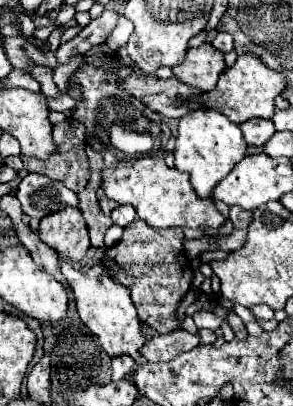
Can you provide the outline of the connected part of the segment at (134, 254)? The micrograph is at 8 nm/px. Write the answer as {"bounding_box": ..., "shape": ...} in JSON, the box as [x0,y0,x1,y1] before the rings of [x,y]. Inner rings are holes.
{"bounding_box":[103,219,193,335],"shape":[[[141,219],[127,225],[121,239],[103,255],[107,275],[131,289],[131,299],[139,311],[139,319],[159,335],[179,329],[177,307],[181,297],[191,289],[193,279],[191,263],[185,257],[183,265],[183,257],[183,229],[173,227],[169,231],[153,231],[151,227],[145,227]]]}

